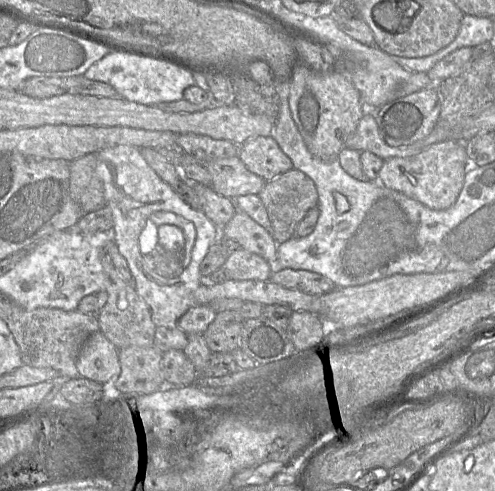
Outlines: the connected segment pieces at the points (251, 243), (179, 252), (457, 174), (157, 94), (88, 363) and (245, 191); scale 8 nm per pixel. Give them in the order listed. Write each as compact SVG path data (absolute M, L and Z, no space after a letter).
M236 211L223 228L225 237L237 242L241 249L263 257L271 266L272 274L282 269L277 261L278 243L270 232L243 211Z
M118 145L104 148L96 152L97 173L102 181L106 206L111 209L113 216L113 230L115 233L114 242L119 252L127 260L129 269L133 276L133 287L139 296L148 305L152 315L152 320L156 327L175 328L180 317L194 306L194 291L201 285L200 264L205 258L210 246L215 242L219 228L202 211L193 209L186 203L176 191L164 182L158 174L150 167L142 155L141 149L130 145Z
M446 140L432 144L413 156L388 158L379 171L378 181L384 187L401 192L431 209L447 209L455 203L470 169L465 143Z
M118 49L95 62L83 76L111 85L118 96L130 102L155 105L182 100L185 89L195 84L196 73L199 70L173 58L147 56Z
M100 331L93 333L77 358L80 377L103 385L113 384L121 371L118 351Z
M239 157L217 159L209 164L211 187L218 194L230 199L245 195L258 195L267 183L249 171Z

